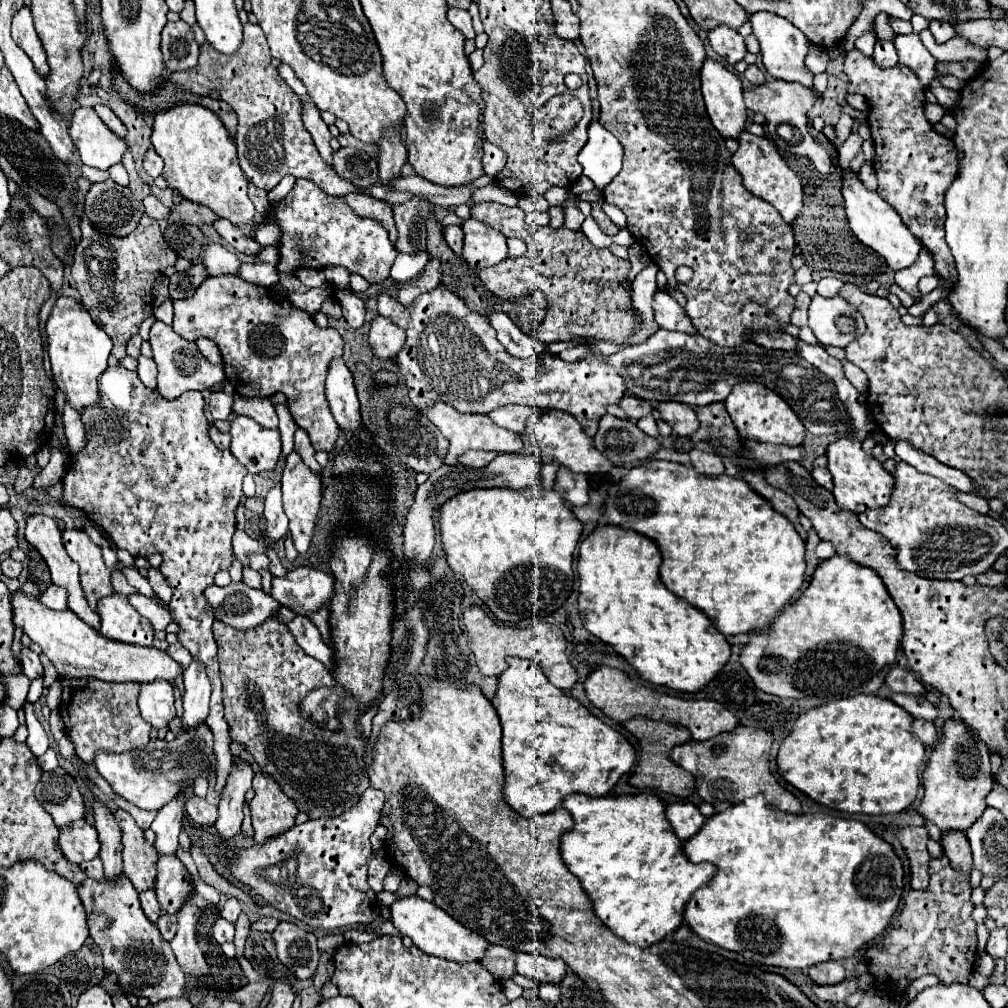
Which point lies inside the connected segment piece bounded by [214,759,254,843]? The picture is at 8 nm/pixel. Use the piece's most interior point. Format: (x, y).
(229, 820)

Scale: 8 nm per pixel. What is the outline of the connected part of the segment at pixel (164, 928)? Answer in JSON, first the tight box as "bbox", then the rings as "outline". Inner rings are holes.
{"bbox":[156,915,176,941],"outline":[[[162,915],[160,921],[156,923],[156,927],[166,941],[172,941],[176,935],[176,917],[174,915]]]}

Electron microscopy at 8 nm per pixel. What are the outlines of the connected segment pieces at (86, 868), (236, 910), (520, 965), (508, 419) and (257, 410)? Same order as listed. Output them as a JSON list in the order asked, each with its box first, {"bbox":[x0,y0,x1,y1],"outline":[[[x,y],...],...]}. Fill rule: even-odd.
[{"bbox":[80,857,102,879],"outline":[[[96,857],[94,861],[84,861],[84,863],[80,865],[80,869],[82,869],[88,877],[92,877],[92,879],[100,879],[100,877],[102,877],[102,859]]]},{"bbox":[220,897,242,923],"outline":[[[230,897],[230,899],[224,903],[224,907],[222,907],[222,913],[220,913],[220,915],[222,915],[226,921],[230,921],[230,923],[236,923],[236,919],[238,919],[240,911],[242,911],[242,907],[240,907],[238,899]]]},{"bbox":[516,953,568,985],"outline":[[[516,953],[516,971],[538,983],[558,985],[568,975],[568,965],[562,959],[548,959],[544,955]]]},{"bbox":[488,405,544,433],"outline":[[[506,405],[506,407],[500,407],[500,409],[492,411],[492,413],[488,413],[488,417],[490,417],[496,425],[500,425],[500,427],[504,427],[504,429],[510,429],[510,431],[514,431],[514,433],[522,433],[524,427],[526,427],[526,423],[528,423],[528,419],[530,419],[532,415],[540,415],[540,413],[544,413],[544,411],[542,411],[542,409],[536,409],[536,407]]]},{"bbox":[232,395,278,429],"outline":[[[236,395],[234,397],[234,405],[232,405],[232,411],[236,415],[246,415],[246,417],[252,417],[256,423],[260,423],[262,427],[268,427],[268,429],[278,429],[278,417],[276,417],[276,411],[274,407],[270,405],[270,399],[246,399],[246,397],[240,397]]]}]

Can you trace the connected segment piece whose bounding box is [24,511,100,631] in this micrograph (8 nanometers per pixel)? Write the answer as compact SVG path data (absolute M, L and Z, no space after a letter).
M34 511L34 513L26 519L24 541L42 555L42 559L46 561L46 565L48 565L48 569L50 569L52 583L68 589L68 607L70 607L84 623L88 623L90 627L94 627L94 629L98 631L98 629L100 629L100 617L98 617L98 613L94 613L94 611L88 607L88 603L86 603L86 599L84 599L84 593L82 593L82 587L80 587L80 579L78 579L78 567L76 567L76 563L72 563L72 559L68 559L68 553L64 551L62 535L60 535L60 529L58 529L56 519L48 517L48 515L40 513L40 511Z

